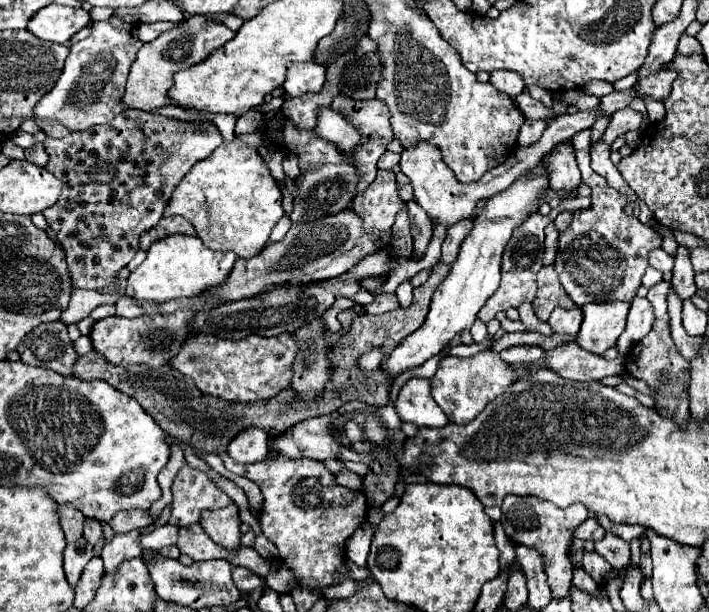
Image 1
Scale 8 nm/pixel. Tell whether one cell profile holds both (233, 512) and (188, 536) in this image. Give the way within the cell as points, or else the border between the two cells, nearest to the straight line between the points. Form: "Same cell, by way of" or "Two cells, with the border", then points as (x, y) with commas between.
Two cells, with the border (200, 522), (205, 533), (218, 546), (221, 546), (224, 550), (229, 550), (232, 554)

